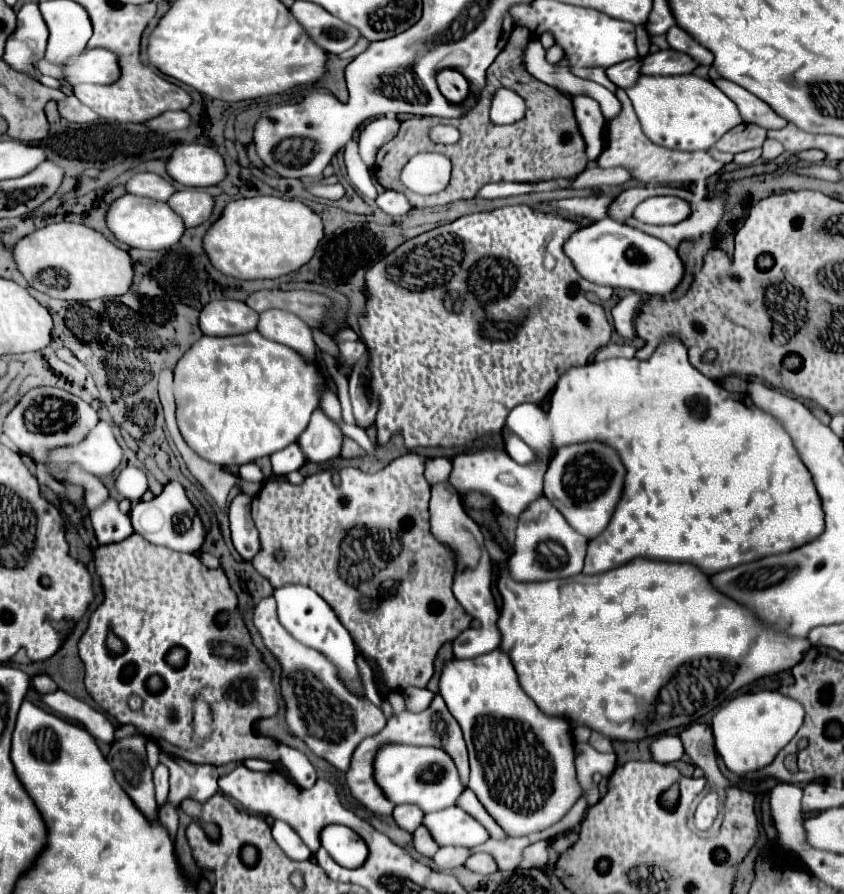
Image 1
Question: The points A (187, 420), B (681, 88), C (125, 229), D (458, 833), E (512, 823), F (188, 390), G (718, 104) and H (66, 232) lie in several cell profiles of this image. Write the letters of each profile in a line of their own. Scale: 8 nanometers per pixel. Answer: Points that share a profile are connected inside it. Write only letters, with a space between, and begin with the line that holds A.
A F
B G
C
D
E
H

